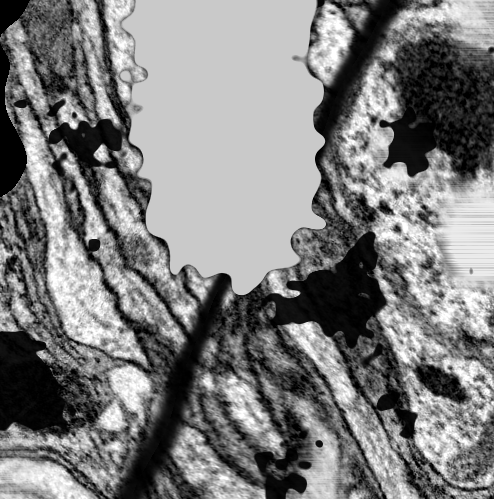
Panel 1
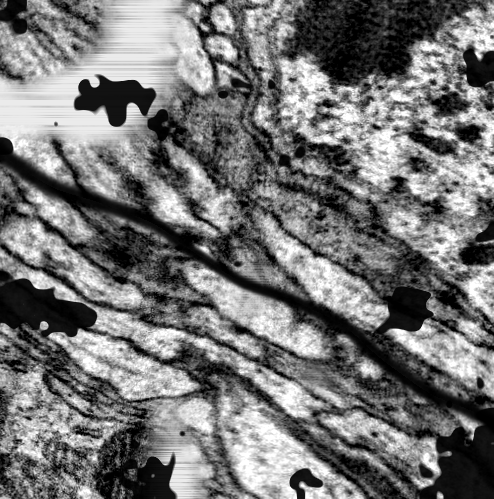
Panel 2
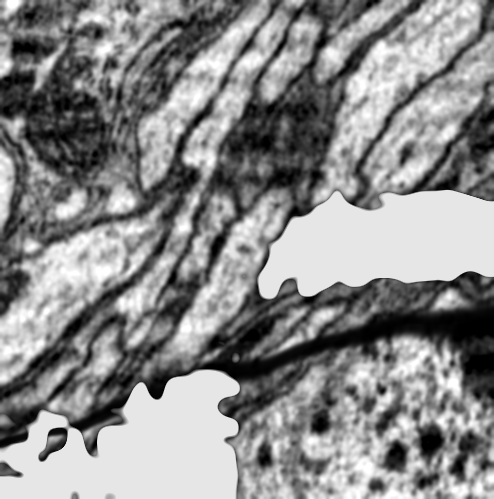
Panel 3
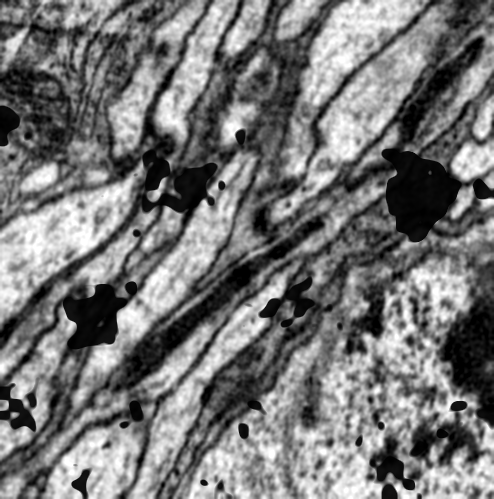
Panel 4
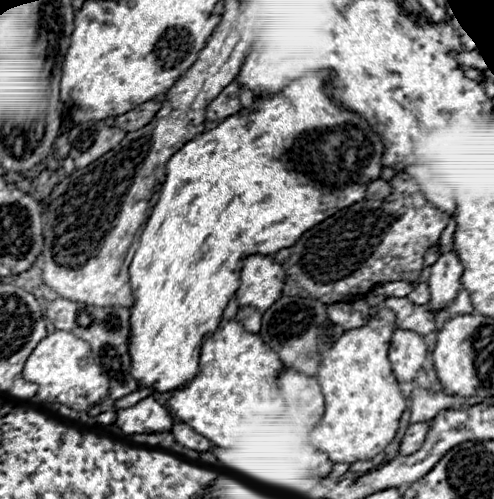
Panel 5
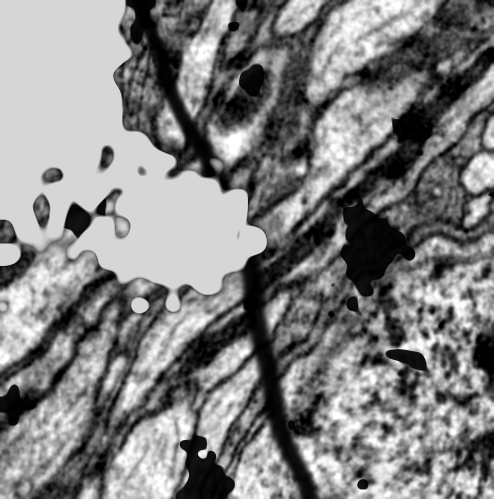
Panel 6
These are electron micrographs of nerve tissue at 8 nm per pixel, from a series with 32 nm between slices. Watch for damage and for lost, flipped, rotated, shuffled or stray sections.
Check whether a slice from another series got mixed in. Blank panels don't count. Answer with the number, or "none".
5

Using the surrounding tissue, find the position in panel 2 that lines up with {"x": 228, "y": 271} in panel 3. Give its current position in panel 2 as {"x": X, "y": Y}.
{"x": 258, "y": 314}

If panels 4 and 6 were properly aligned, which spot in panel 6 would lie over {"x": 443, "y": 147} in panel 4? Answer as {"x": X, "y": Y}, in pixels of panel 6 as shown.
{"x": 450, "y": 162}

